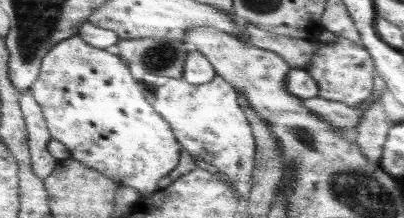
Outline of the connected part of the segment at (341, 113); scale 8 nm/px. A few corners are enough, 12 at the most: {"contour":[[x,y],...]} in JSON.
{"contour":[[318,96],[302,101],[332,127],[358,126],[364,110]]}

